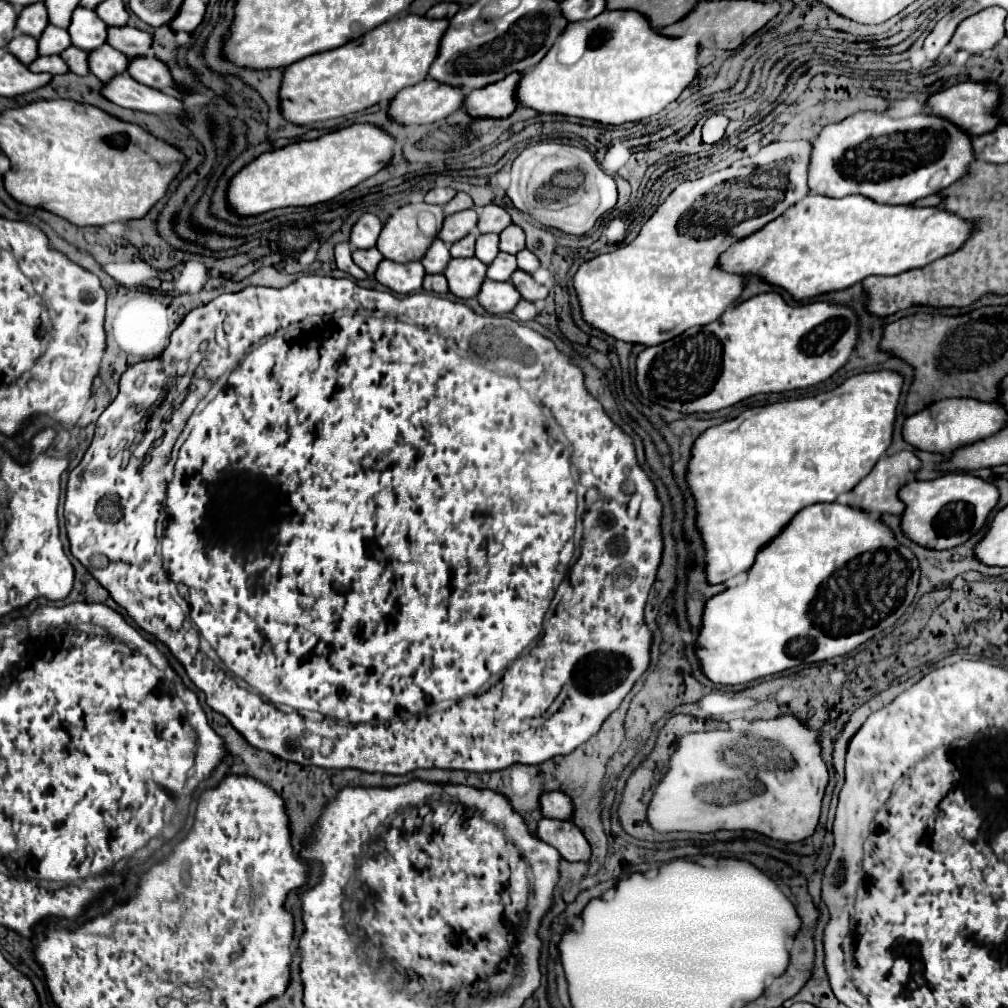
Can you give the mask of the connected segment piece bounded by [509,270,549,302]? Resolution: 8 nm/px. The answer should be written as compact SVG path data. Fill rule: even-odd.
M515 270L515 272L511 274L511 280L509 280L509 282L517 288L517 292L521 294L521 298L523 298L523 300L529 300L529 302L545 300L547 294L549 294L549 290L547 290L545 286L537 284L527 272Z

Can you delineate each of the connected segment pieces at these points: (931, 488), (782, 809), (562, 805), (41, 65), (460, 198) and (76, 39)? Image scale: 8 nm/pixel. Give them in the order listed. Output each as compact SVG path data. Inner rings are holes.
M943 474L927 482L909 482L897 496L905 504L901 514L903 536L919 546L941 550L967 542L985 526L989 512L999 500L999 490L991 482L971 474Z
M785 714L781 718L773 720L761 720L753 722L749 734L767 738L777 744L785 744L785 748L791 750L793 758L797 760L793 770L759 770L759 772L739 772L733 770L725 760L723 752L727 744L739 742L747 734L737 732L695 732L685 734L679 742L673 754L669 756L667 770L659 784L653 788L653 796L647 804L647 822L655 832L717 832L717 830L733 830L743 832L751 830L757 834L763 834L771 840L779 842L801 842L809 838L819 822L821 814L821 800L825 794L825 788L829 784L829 772L825 766L825 760L821 758L821 736L817 730L809 728L805 722L797 720L793 714Z
M543 792L539 798L539 806L545 818L555 818L555 820L569 820L573 812L573 804L569 804L569 796L561 792Z
M39 56L33 64L29 64L31 72L49 72L49 74L65 74L69 68L61 56Z
M457 192L457 196L449 204L443 206L445 214L455 214L455 212L461 212L461 210L467 210L467 208L473 208L473 200L465 192Z
M79 6L73 12L71 26L67 28L71 34L71 40L77 48L83 48L87 52L99 48L107 40L107 24L99 20L95 10Z

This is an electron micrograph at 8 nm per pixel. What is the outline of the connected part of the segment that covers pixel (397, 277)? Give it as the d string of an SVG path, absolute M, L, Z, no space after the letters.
M381 260L375 272L375 280L397 294L411 294L421 290L425 270L421 262L407 262L399 264L393 260Z

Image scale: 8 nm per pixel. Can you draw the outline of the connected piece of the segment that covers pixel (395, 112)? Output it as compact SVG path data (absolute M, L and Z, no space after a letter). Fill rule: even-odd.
M423 80L421 84L397 92L387 114L401 126L431 124L459 110L463 106L463 98L465 94L457 92L457 88L445 88L433 80Z

